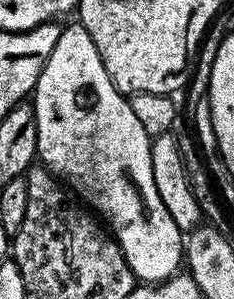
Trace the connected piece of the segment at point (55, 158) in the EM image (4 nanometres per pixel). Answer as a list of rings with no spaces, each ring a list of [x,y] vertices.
[[[71,22],[71,26],[62,26],[60,40],[56,40],[56,48],[52,48],[52,56],[48,56],[38,83],[34,85],[32,105],[36,116],[38,158],[51,174],[62,177],[75,195],[82,194],[83,203],[97,211],[139,283],[165,282],[179,273],[183,265],[184,231],[172,216],[168,216],[168,208],[164,208],[164,200],[160,200],[160,192],[156,192],[150,151],[152,139],[144,132],[144,124],[140,124],[136,112],[132,112],[131,99],[112,84],[104,60],[100,60],[100,52],[96,52],[96,44],[92,44],[92,36],[88,36],[81,22]]]

